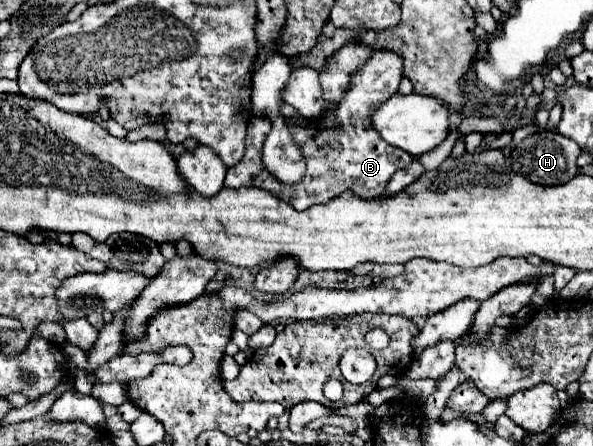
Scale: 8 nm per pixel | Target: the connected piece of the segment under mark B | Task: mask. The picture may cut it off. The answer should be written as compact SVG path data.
M375 51L371 59L351 77L351 87L347 89L347 95L343 95L343 103L339 103L339 107L327 109L323 117L313 121L305 119L301 113L287 119L287 121L303 123L303 127L309 127L309 125L319 127L317 135L325 137L325 139L309 139L307 143L311 146L301 147L304 158L307 159L307 173L303 181L297 185L279 183L263 167L261 151L272 124L269 118L253 117L252 119L255 120L247 125L244 156L235 167L227 171L225 187L239 189L239 187L255 186L267 189L279 199L291 203L295 209L309 209L315 203L327 203L347 189L355 191L363 199L383 197L393 173L399 169L405 169L413 161L413 157L379 139L377 131L371 127L371 107L377 107L379 103L383 103L383 99L391 99L391 95L397 93L401 77L403 77L401 57L393 51Z

